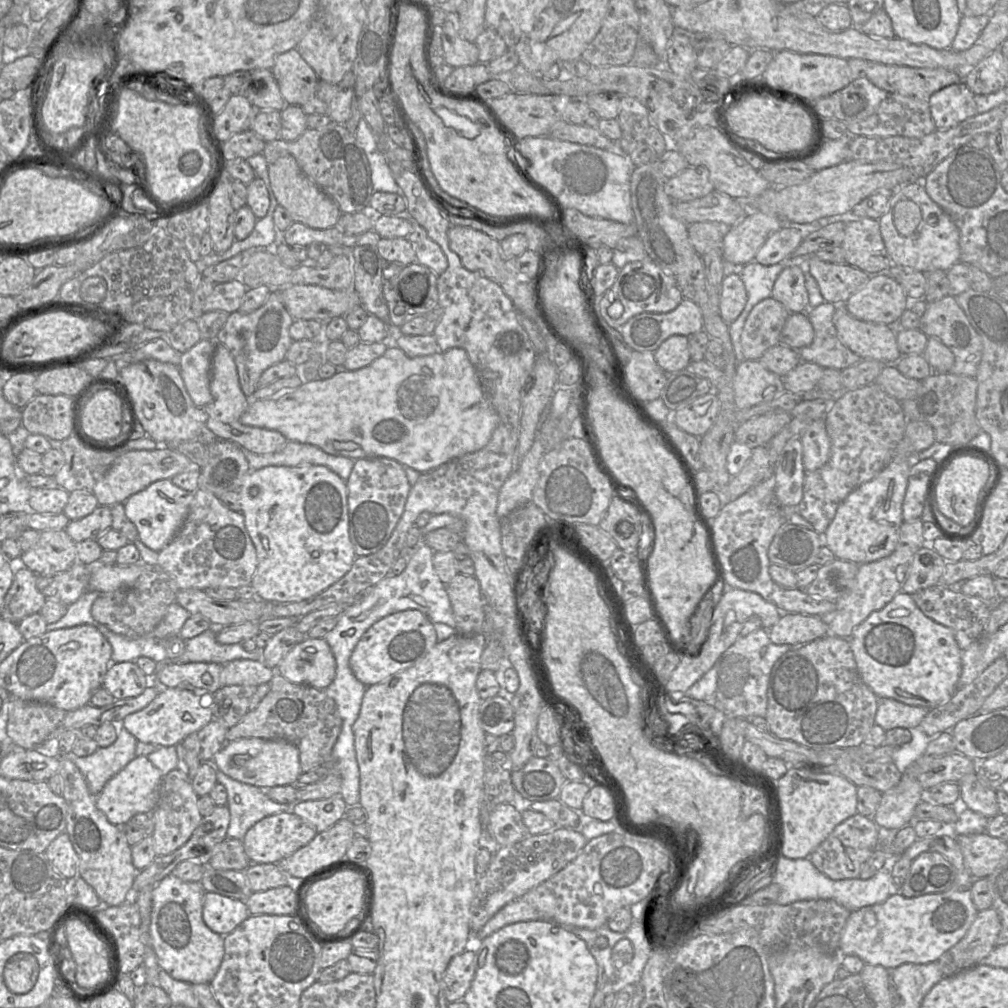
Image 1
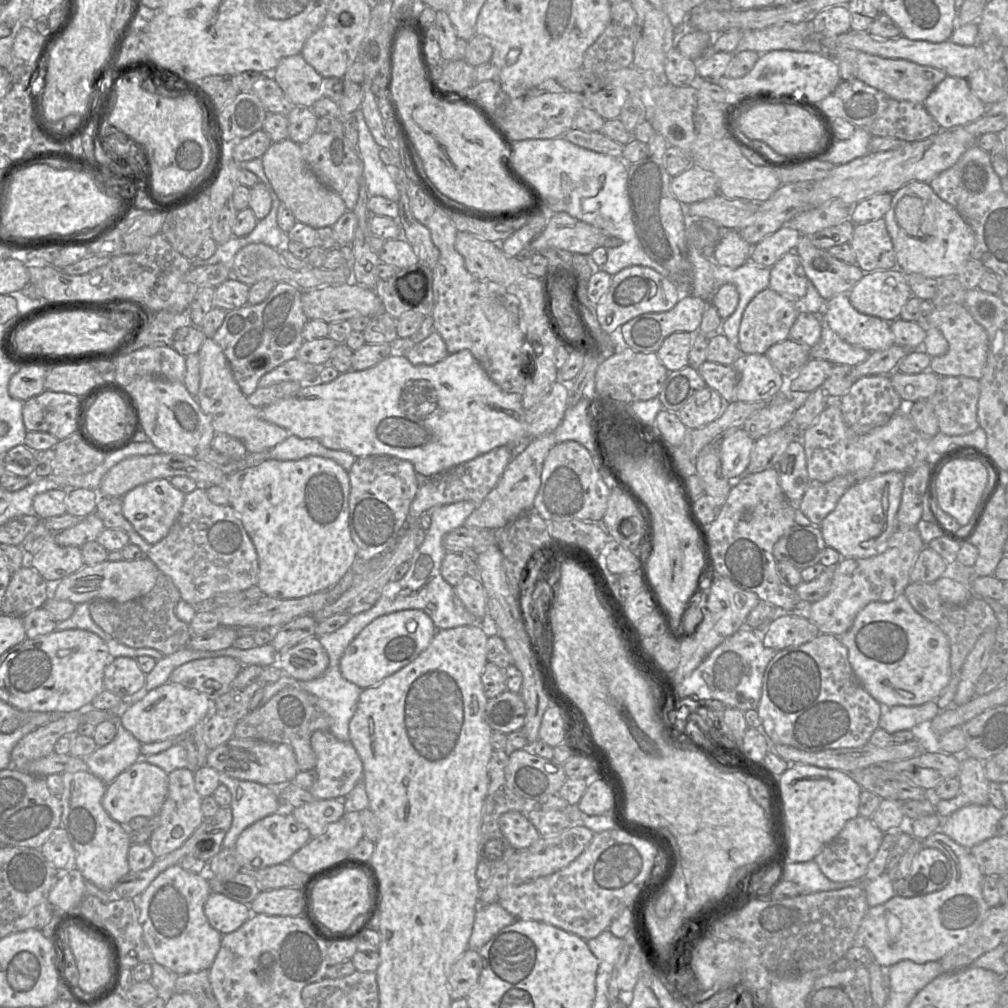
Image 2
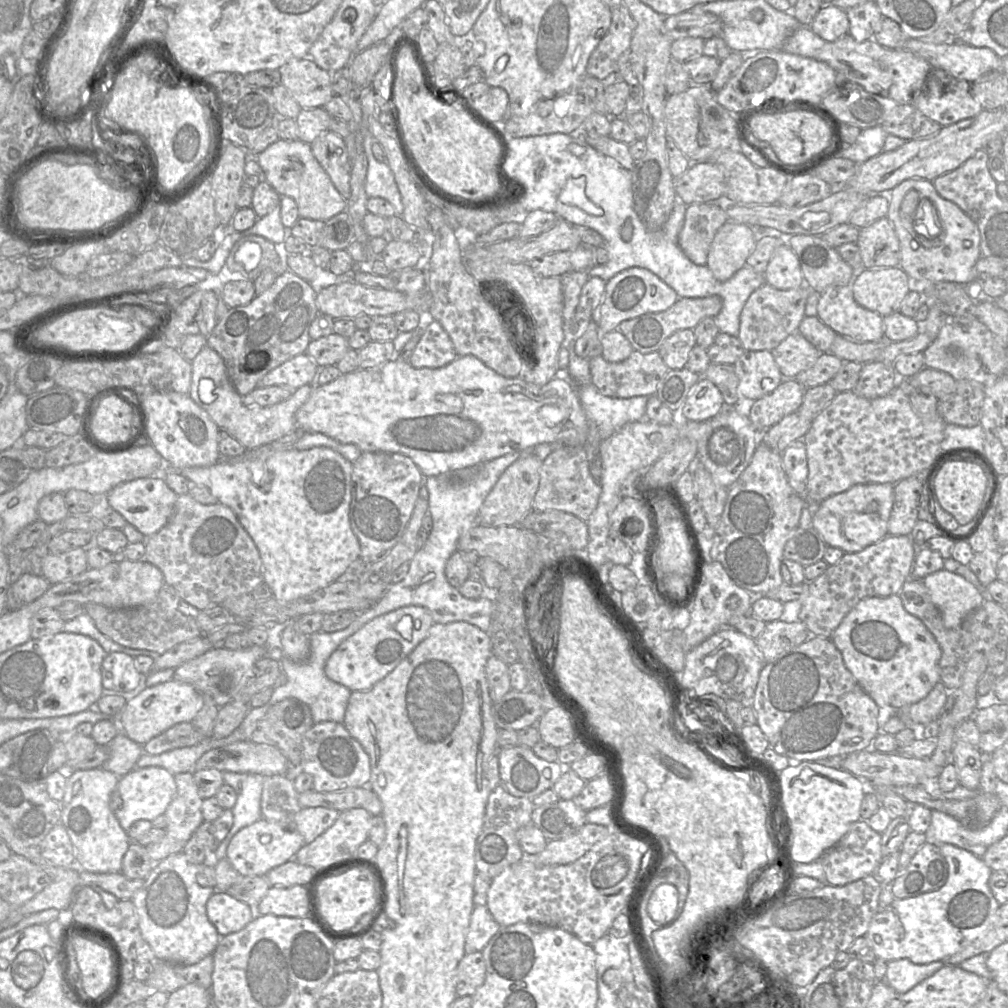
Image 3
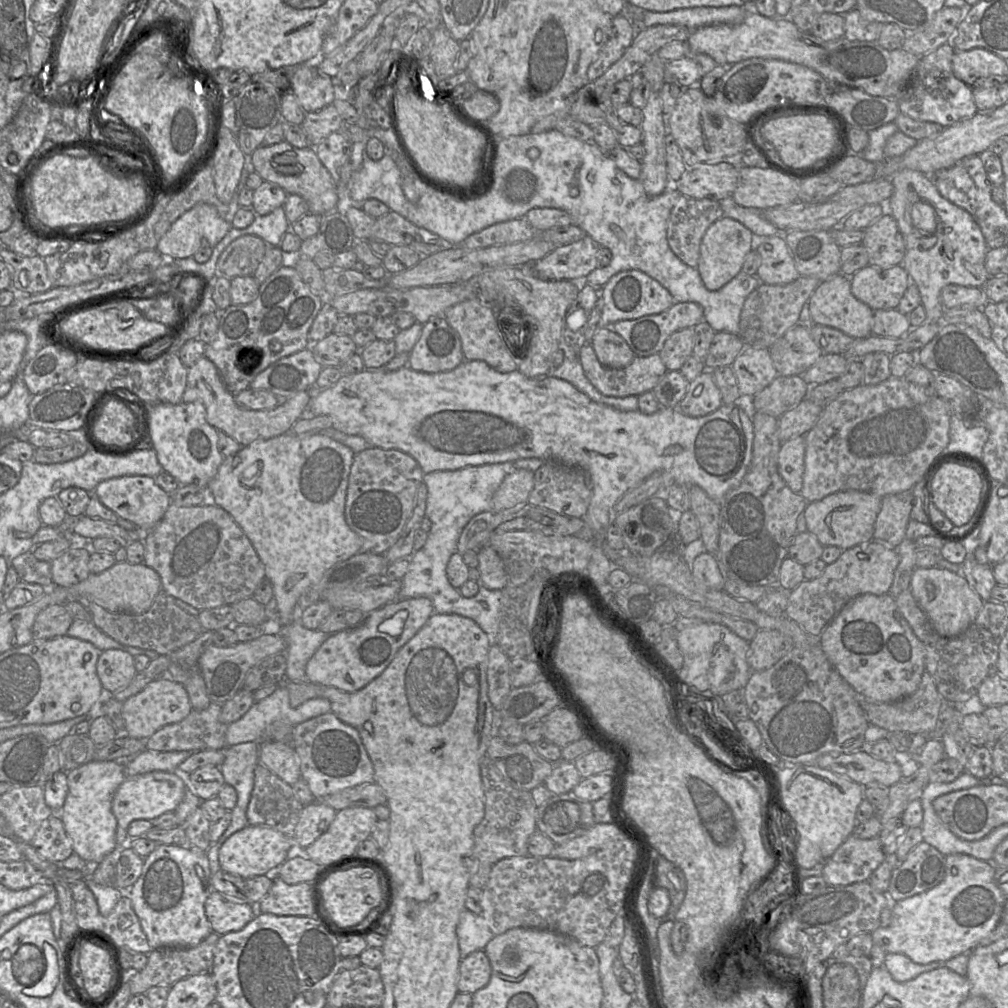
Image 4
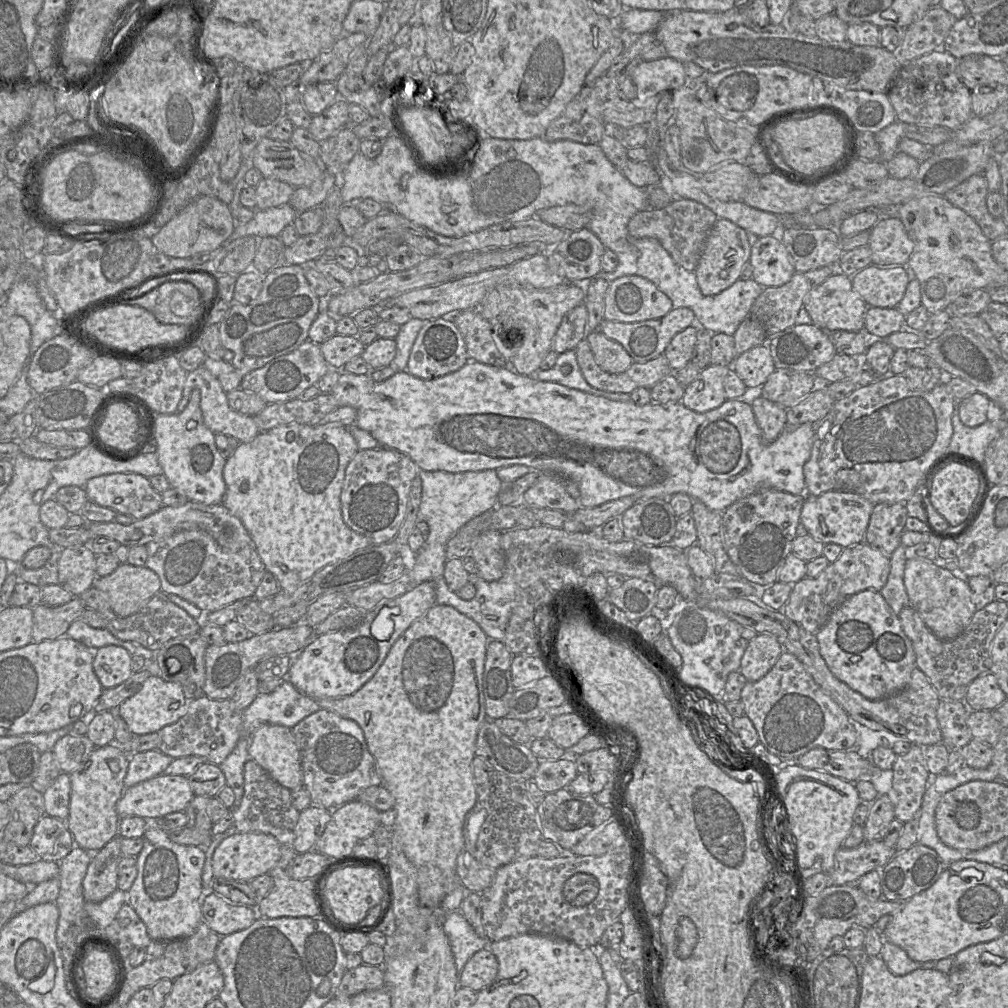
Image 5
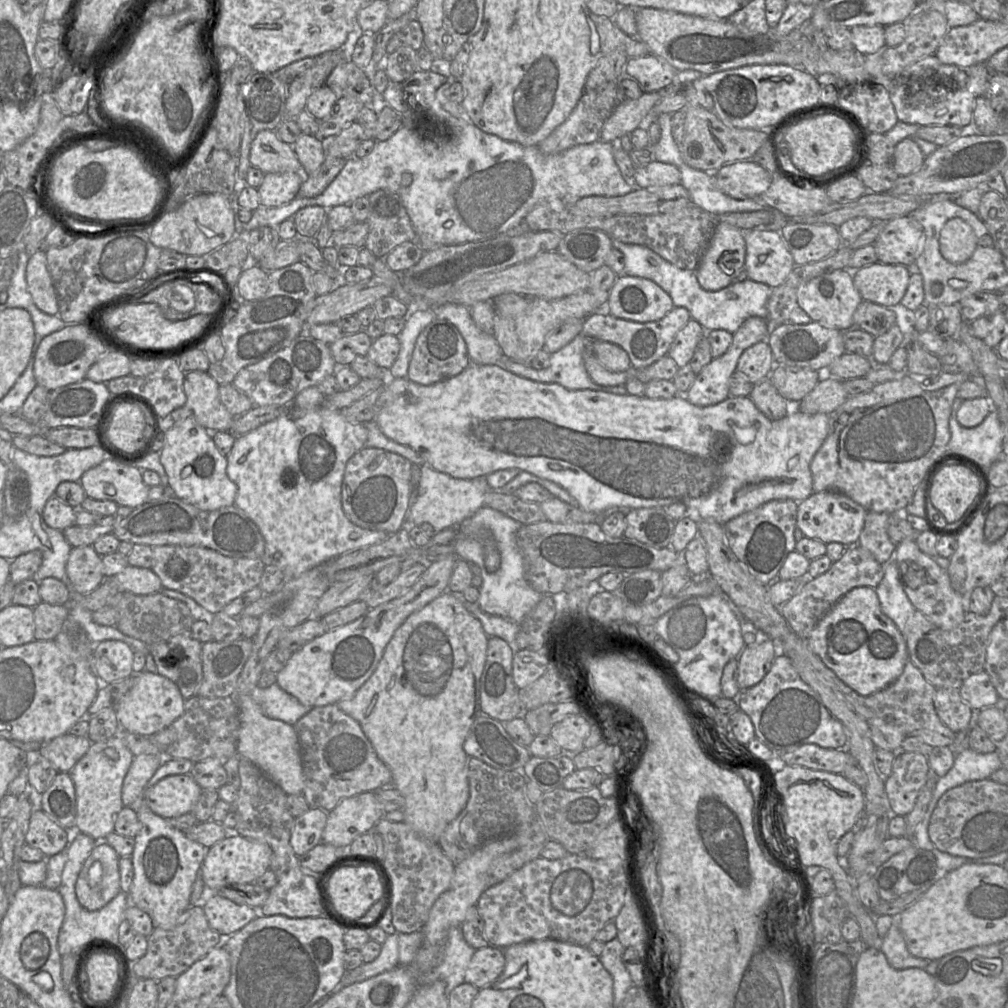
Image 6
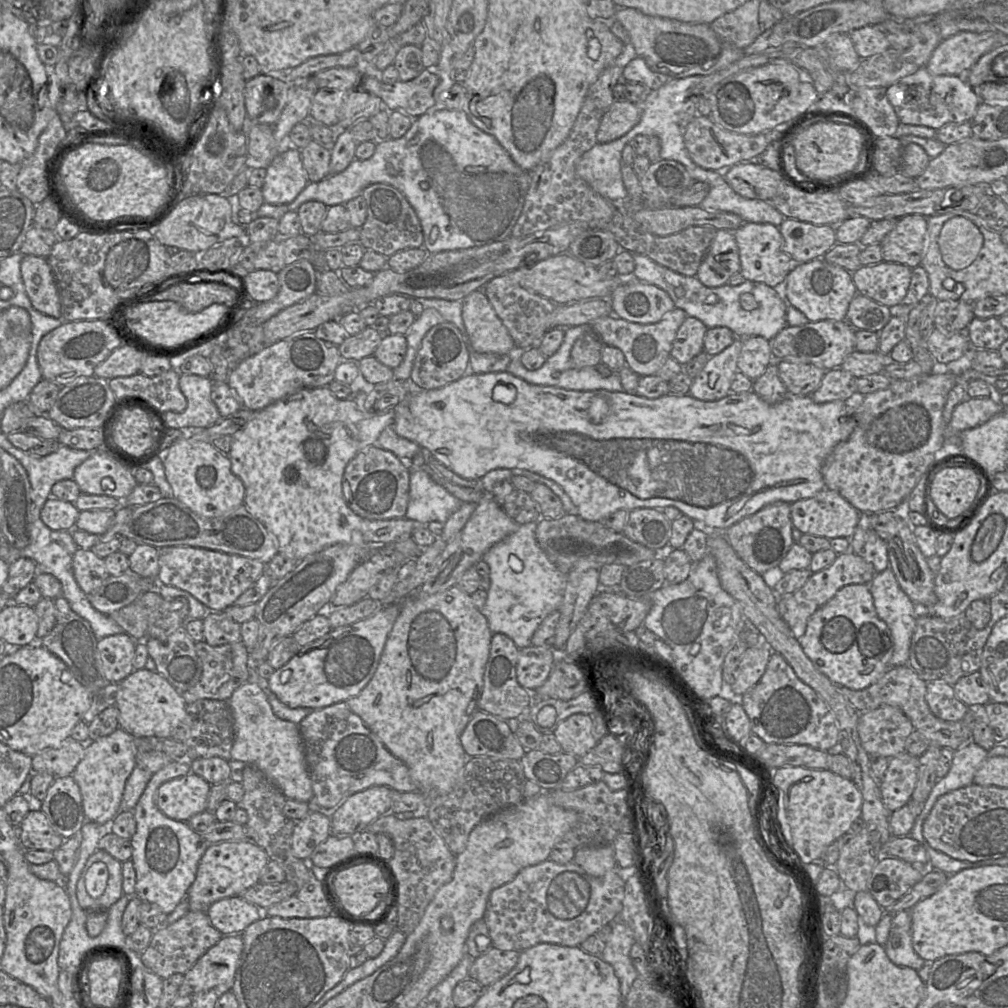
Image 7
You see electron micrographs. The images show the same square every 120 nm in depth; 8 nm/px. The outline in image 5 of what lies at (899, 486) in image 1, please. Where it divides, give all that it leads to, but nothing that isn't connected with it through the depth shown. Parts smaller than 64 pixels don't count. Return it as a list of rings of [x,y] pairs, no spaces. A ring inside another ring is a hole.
[[[827,491],[819,496],[807,496],[802,506],[800,523],[814,539],[823,544],[838,544],[845,548],[864,542],[874,505],[855,493]]]

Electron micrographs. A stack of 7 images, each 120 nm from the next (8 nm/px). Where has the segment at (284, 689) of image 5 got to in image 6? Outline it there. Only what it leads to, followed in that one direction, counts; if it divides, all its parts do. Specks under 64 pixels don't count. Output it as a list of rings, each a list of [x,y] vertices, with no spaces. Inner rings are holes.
[[[276,683],[267,688],[256,686],[250,695],[260,705],[266,716],[293,726],[313,708],[301,704]]]

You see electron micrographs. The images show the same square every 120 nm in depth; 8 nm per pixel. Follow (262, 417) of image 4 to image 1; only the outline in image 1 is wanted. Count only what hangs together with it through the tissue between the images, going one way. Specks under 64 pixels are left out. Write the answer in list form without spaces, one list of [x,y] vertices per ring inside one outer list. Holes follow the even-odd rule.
[[[216,343],[212,358],[210,392],[212,400],[204,408],[208,415],[206,428],[217,439],[231,441],[239,447],[256,454],[275,453],[287,444],[287,438],[278,431],[246,426],[241,423],[240,418],[249,407],[248,397],[241,390],[234,358],[230,351],[221,343]]]

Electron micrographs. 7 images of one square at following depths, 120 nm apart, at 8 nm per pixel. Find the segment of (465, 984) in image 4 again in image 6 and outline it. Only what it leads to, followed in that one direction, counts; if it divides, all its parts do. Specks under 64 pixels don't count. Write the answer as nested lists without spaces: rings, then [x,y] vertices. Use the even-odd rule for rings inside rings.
[[[492,945],[474,952],[464,980],[481,989],[492,984],[505,969],[504,950]]]

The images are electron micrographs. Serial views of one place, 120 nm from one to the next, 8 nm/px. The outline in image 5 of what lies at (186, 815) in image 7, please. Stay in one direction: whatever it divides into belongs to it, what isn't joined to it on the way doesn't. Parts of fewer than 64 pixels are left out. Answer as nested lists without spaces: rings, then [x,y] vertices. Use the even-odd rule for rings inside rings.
[[[161,774],[125,788],[116,810],[120,819],[139,816],[155,822],[170,813],[185,811],[194,796],[188,777]]]

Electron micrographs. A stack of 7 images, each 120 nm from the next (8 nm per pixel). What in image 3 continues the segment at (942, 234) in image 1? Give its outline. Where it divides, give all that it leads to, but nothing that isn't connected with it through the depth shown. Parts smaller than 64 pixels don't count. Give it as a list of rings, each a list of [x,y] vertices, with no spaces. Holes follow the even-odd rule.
[[[911,178],[904,180],[889,192],[889,206],[887,218],[899,240],[899,266],[912,279],[915,288],[921,290],[922,283],[937,283],[948,281],[968,286],[976,280],[975,264],[980,256],[980,232],[976,223],[955,203],[941,197],[933,186],[933,182],[926,179]],[[909,190],[916,190],[920,200],[927,198],[934,206],[942,228],[944,237],[938,246],[926,248],[920,240],[913,237],[902,225],[900,220],[900,206],[902,199]]]

